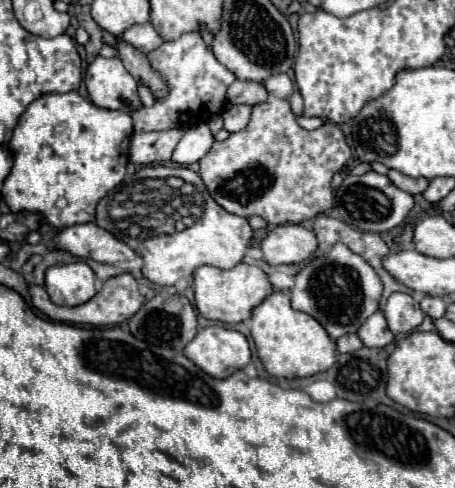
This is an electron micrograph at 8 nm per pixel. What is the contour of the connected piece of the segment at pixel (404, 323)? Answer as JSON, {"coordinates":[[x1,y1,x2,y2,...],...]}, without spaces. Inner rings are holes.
{"coordinates":[[405,292,391,294,383,312,385,312,389,328,395,334,415,330,425,318,419,302,415,302,415,298,411,294,405,294]]}

